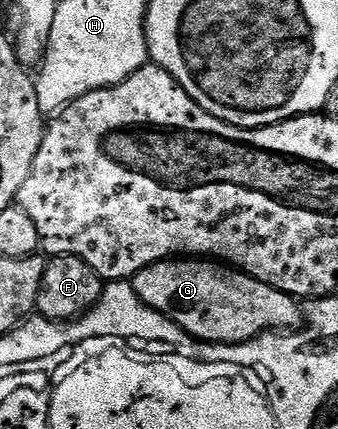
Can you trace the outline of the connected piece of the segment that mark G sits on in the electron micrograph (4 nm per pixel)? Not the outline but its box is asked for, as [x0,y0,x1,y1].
[132,260,304,346]

